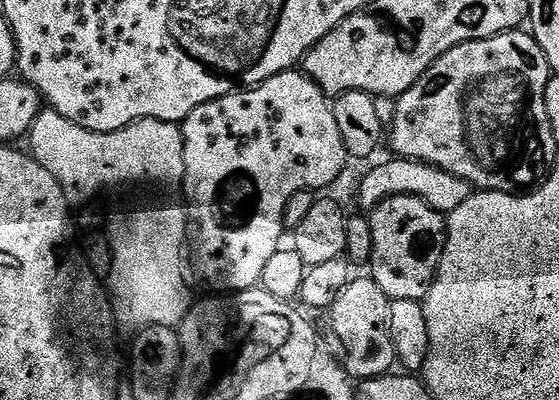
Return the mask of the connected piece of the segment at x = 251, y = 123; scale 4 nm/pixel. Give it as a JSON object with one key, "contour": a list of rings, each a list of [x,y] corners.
{"contour":[[[292,70],[282,72],[273,78],[269,78],[257,88],[236,90],[227,96],[217,98],[213,102],[205,102],[205,106],[197,106],[193,114],[189,114],[181,124],[183,130],[183,191],[185,193],[185,207],[187,210],[187,244],[189,245],[189,268],[195,271],[195,276],[207,288],[216,288],[219,294],[243,292],[246,288],[256,287],[262,281],[265,274],[265,265],[273,254],[281,251],[284,243],[285,206],[289,204],[289,198],[298,192],[306,192],[314,189],[314,184],[334,185],[335,180],[348,167],[349,157],[345,150],[345,142],[341,138],[341,129],[337,126],[337,118],[332,101],[318,88],[311,79],[302,71]]]}

